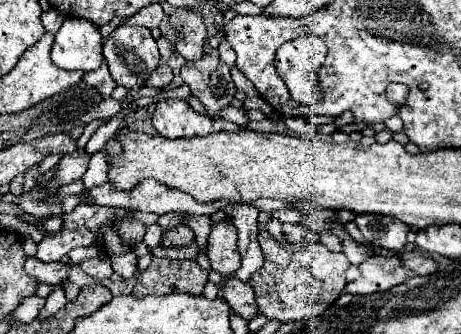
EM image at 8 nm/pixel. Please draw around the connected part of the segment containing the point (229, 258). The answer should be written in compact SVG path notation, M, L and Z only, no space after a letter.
M224 219L212 227L208 239L208 259L212 263L212 269L222 277L228 277L240 267L240 253L236 247L236 239L238 233L230 219Z

